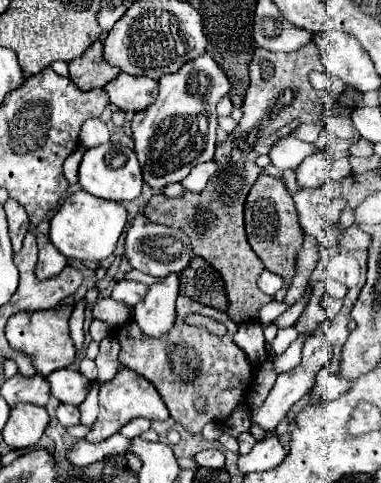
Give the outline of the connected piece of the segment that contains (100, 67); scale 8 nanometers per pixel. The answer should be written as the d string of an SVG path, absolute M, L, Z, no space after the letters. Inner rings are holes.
M94 42L80 58L74 58L68 62L70 68L70 80L80 90L94 90L104 88L110 80L114 80L120 70L106 64L102 58L102 44Z

